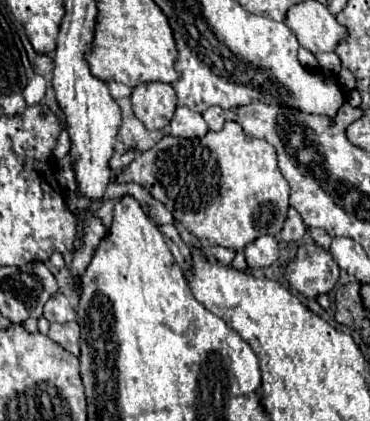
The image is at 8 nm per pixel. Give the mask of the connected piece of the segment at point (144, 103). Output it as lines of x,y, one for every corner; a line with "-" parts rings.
142,83
134,87
132,95
132,111
144,123
146,129
158,131
164,129
176,109
176,93
170,83

